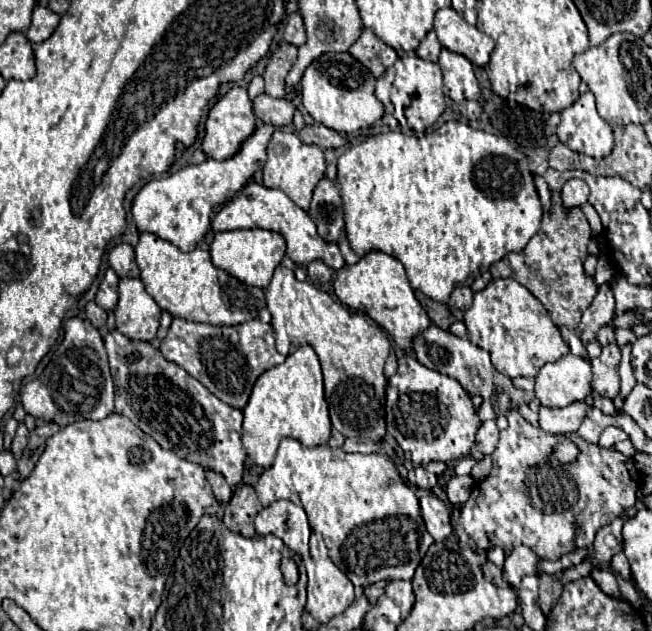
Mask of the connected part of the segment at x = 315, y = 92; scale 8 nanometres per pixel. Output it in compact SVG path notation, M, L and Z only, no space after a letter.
M323 54L313 60L301 78L301 102L315 122L339 134L351 134L361 128L369 128L375 120L383 116L383 104L373 96L375 78L363 64L359 64L351 54Z

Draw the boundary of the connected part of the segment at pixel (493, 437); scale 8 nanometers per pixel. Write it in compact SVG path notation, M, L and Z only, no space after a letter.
M487 420L481 424L479 432L477 432L477 448L483 454L493 454L499 442L499 428L495 424L495 420Z

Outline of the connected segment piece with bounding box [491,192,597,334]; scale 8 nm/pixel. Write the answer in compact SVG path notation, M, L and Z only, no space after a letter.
M553 192L553 210L543 216L541 230L529 240L521 252L511 252L503 260L491 266L493 278L513 278L525 286L549 312L549 318L557 326L567 326L577 334L579 316L589 308L595 298L595 282L583 272L583 260L587 258L587 244L591 238L589 222L579 208L563 212L559 192Z

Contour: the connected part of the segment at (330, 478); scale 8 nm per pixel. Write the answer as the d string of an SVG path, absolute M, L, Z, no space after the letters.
M285 438L279 444L273 466L259 476L254 488L263 507L280 499L291 500L303 506L311 520L311 528L323 536L331 552L331 560L335 560L335 564L347 572L347 578L355 586L365 588L383 578L411 580L421 558L433 544L433 538L425 530L415 492L401 482L387 454L349 454L343 448L329 446L307 448L293 438Z

